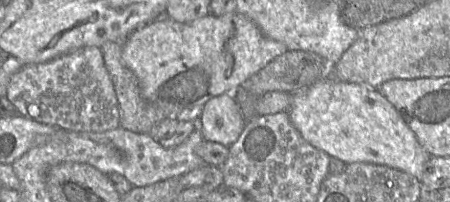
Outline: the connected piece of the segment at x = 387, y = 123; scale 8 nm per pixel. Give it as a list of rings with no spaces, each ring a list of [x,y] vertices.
[[[330,75],[293,92],[287,113],[301,136],[330,157],[346,164],[384,165],[406,172],[422,184],[424,166],[431,156],[420,145],[401,114],[378,89],[366,84],[339,81]]]

